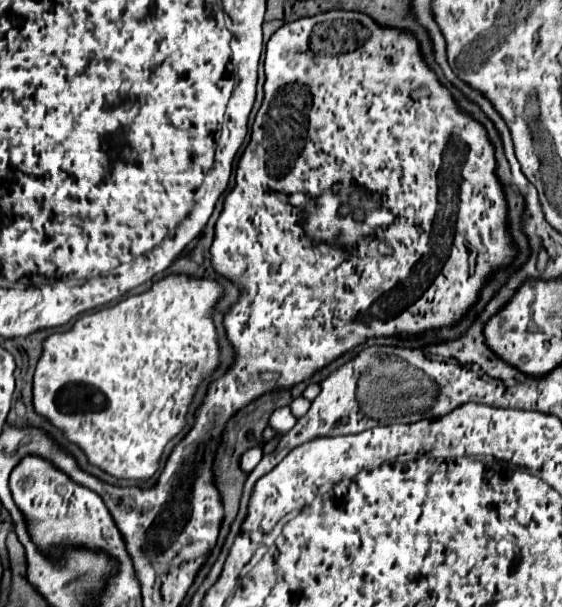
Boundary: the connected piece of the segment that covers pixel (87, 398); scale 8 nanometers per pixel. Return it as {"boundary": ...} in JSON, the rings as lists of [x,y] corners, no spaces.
{"boundary":[[[173,273],[173,275],[167,275],[165,279],[153,283],[151,289],[147,289],[139,295],[129,295],[111,307],[105,307],[95,313],[85,313],[83,317],[79,317],[75,321],[75,325],[69,331],[49,335],[43,341],[43,353],[37,363],[35,381],[33,381],[33,409],[35,409],[35,413],[43,415],[53,427],[61,429],[65,439],[69,443],[77,445],[85,453],[87,461],[91,465],[103,469],[105,473],[109,473],[117,479],[135,479],[135,481],[151,479],[155,475],[155,471],[159,469],[159,461],[161,461],[165,445],[175,435],[179,435],[183,431],[185,417],[187,417],[189,405],[193,401],[193,395],[195,395],[199,383],[207,375],[213,375],[219,367],[219,335],[213,325],[213,309],[221,297],[223,297],[223,287],[217,281],[205,279],[205,277],[197,279],[197,277],[189,277],[185,273]]]}

